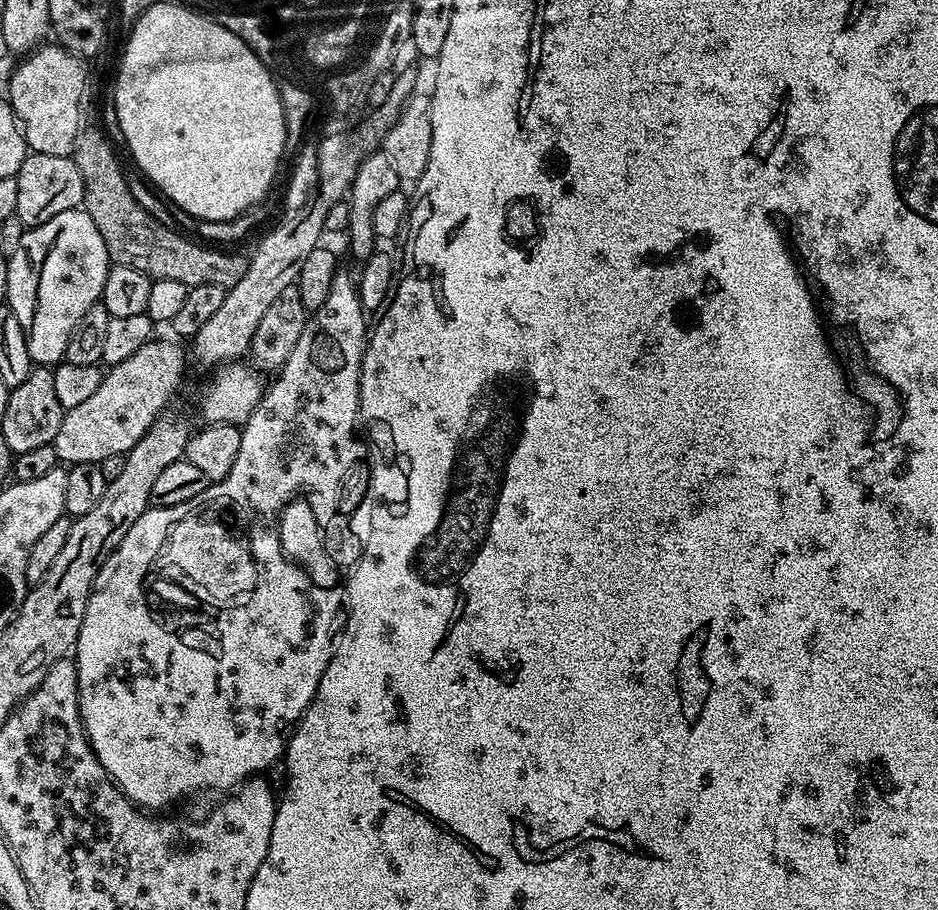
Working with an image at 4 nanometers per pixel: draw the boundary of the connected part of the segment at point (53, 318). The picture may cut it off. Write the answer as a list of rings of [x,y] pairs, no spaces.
[[[83,207],[62,210],[62,214],[54,214],[50,222],[42,222],[42,226],[25,230],[18,250],[14,250],[14,254],[8,258],[6,303],[14,310],[14,314],[18,314],[18,322],[28,339],[33,365],[56,366],[64,360],[72,332],[80,325],[90,306],[100,300],[109,267],[106,242],[102,242],[102,234],[98,234],[94,218],[90,218],[90,214],[84,211]]]

